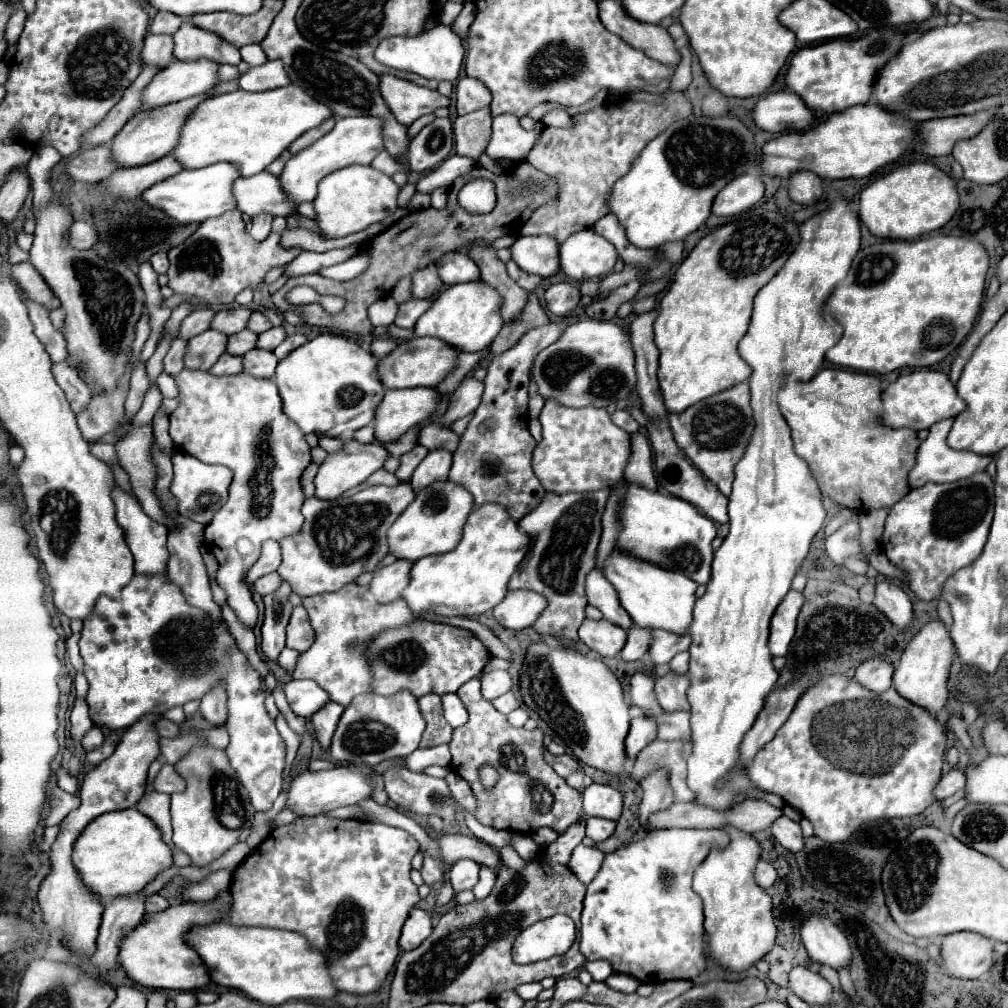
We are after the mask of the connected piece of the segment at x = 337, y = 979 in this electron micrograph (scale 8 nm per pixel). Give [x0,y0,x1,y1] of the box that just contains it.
[230,815,420,997]

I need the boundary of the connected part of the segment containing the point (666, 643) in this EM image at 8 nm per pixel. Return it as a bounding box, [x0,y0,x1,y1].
[648,629,692,665]

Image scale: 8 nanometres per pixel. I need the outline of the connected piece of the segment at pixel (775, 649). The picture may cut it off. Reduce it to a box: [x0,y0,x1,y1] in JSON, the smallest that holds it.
[768,589,804,655]

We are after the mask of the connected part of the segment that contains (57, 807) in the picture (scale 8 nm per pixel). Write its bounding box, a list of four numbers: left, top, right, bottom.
[46,787,80,827]

